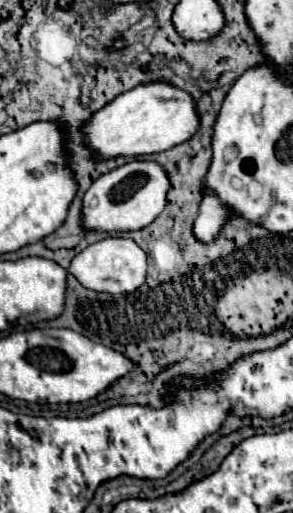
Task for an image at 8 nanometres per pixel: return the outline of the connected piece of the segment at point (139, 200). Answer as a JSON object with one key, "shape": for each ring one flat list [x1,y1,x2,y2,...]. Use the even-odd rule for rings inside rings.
{"shape":[[134,160,98,180,82,198,82,224,88,232,134,232,154,222,166,206,166,192,170,188,166,172,156,162]]}

